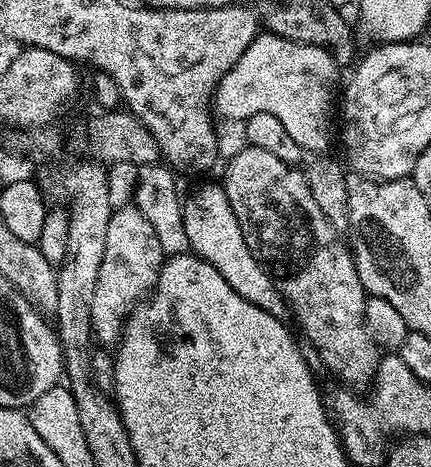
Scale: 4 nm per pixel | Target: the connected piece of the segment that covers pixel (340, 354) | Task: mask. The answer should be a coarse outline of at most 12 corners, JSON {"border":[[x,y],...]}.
{"border":[[244,145],[222,186],[299,334],[352,389],[382,352],[305,172]]}

